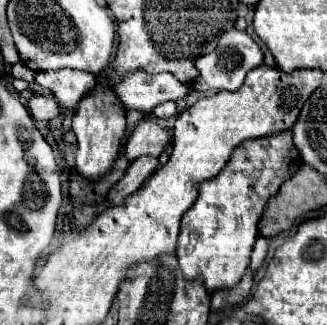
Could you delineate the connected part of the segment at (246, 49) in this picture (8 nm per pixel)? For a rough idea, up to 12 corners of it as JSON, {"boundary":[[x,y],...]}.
{"boundary":[[224,31],[194,61],[194,89],[236,91],[262,63],[246,31]]}

